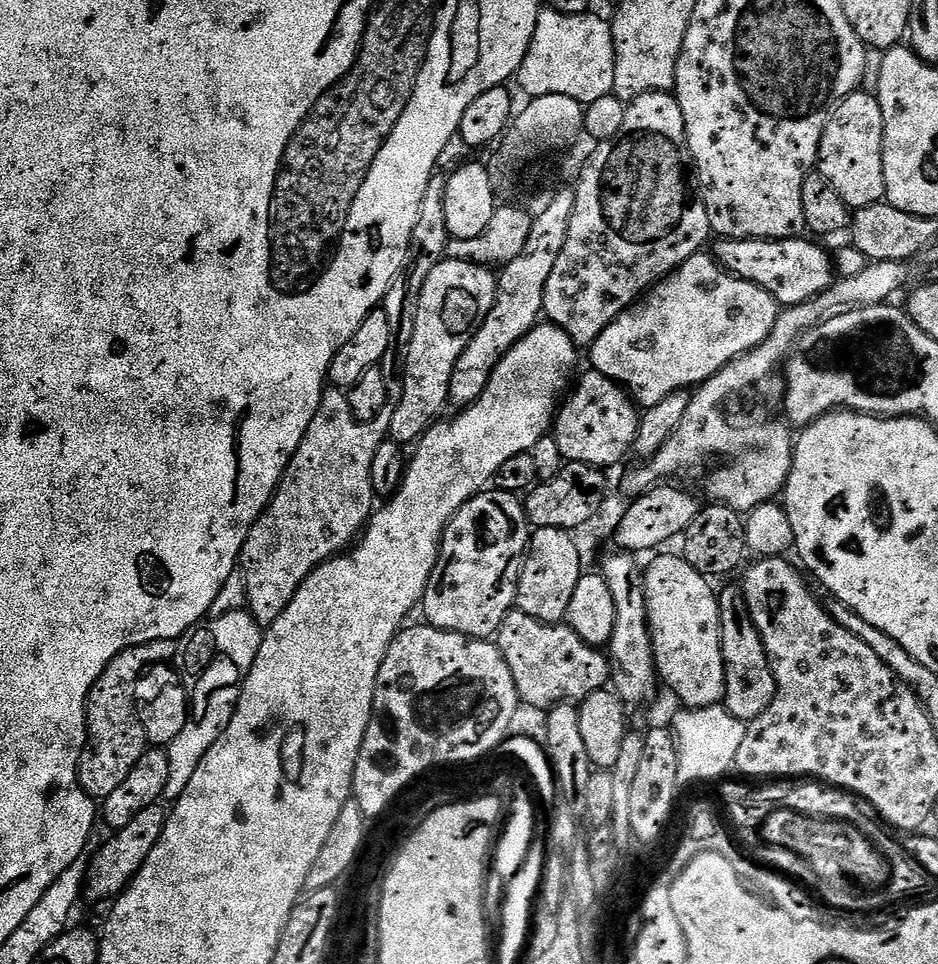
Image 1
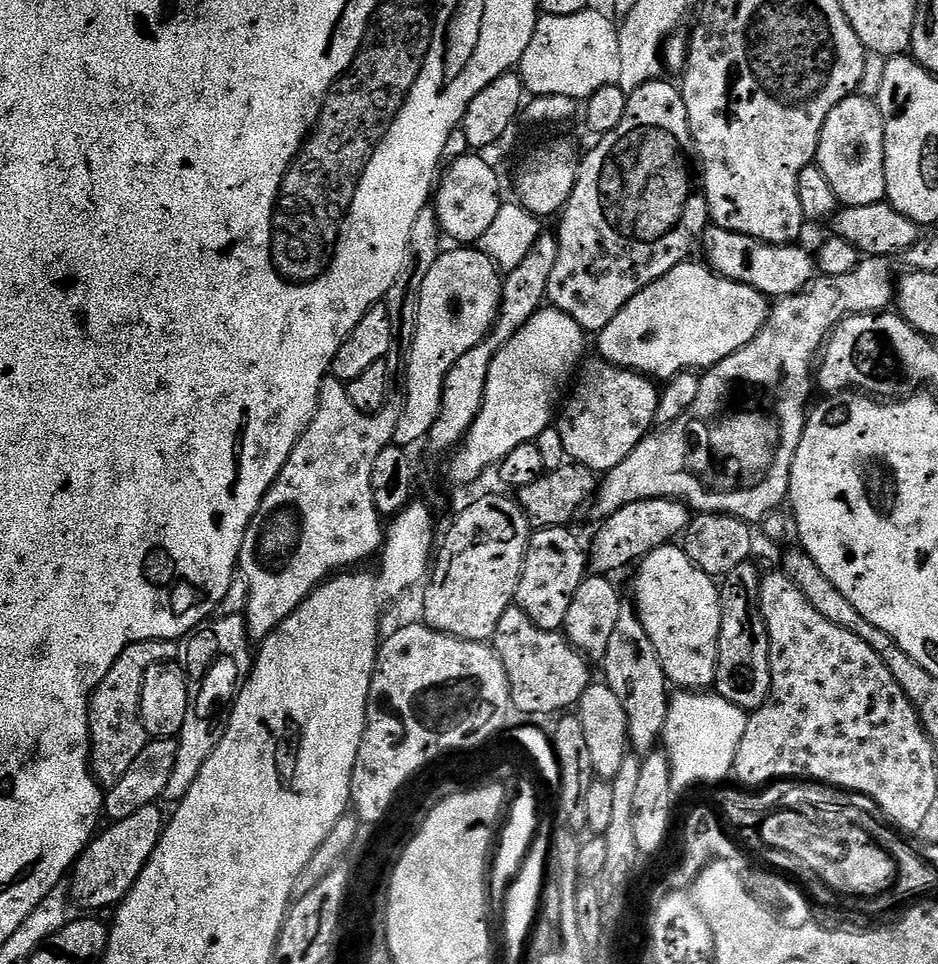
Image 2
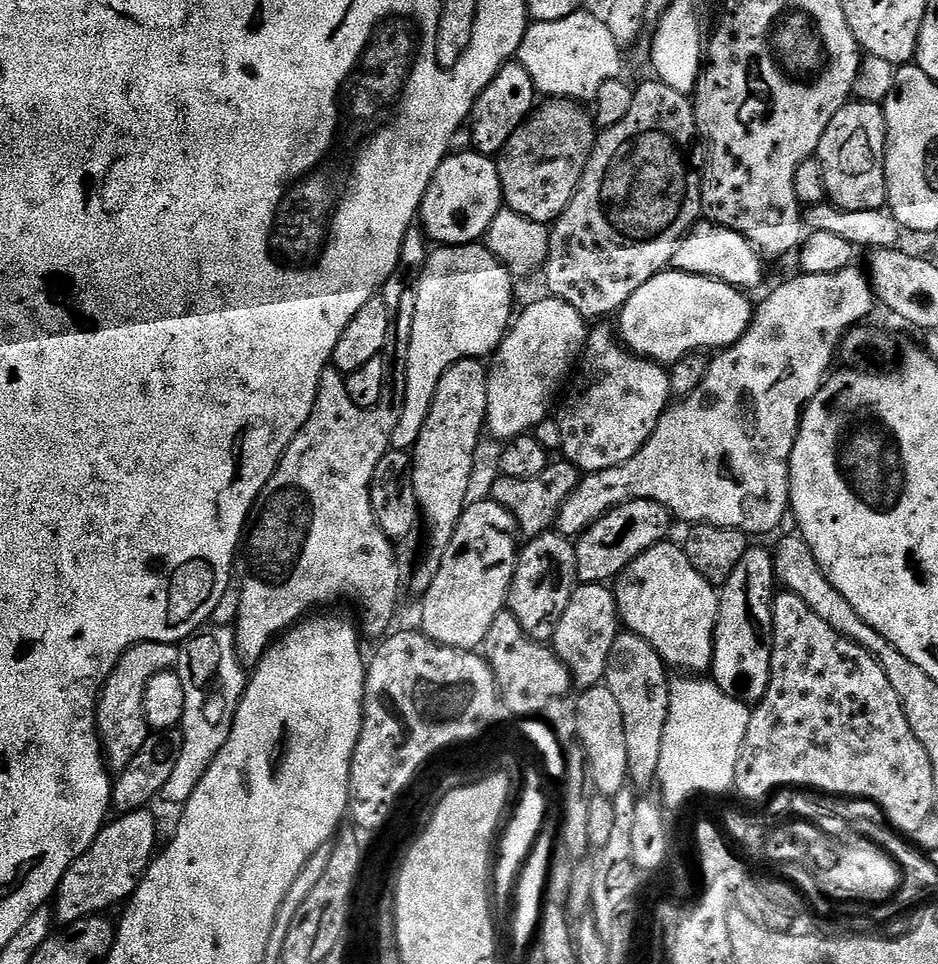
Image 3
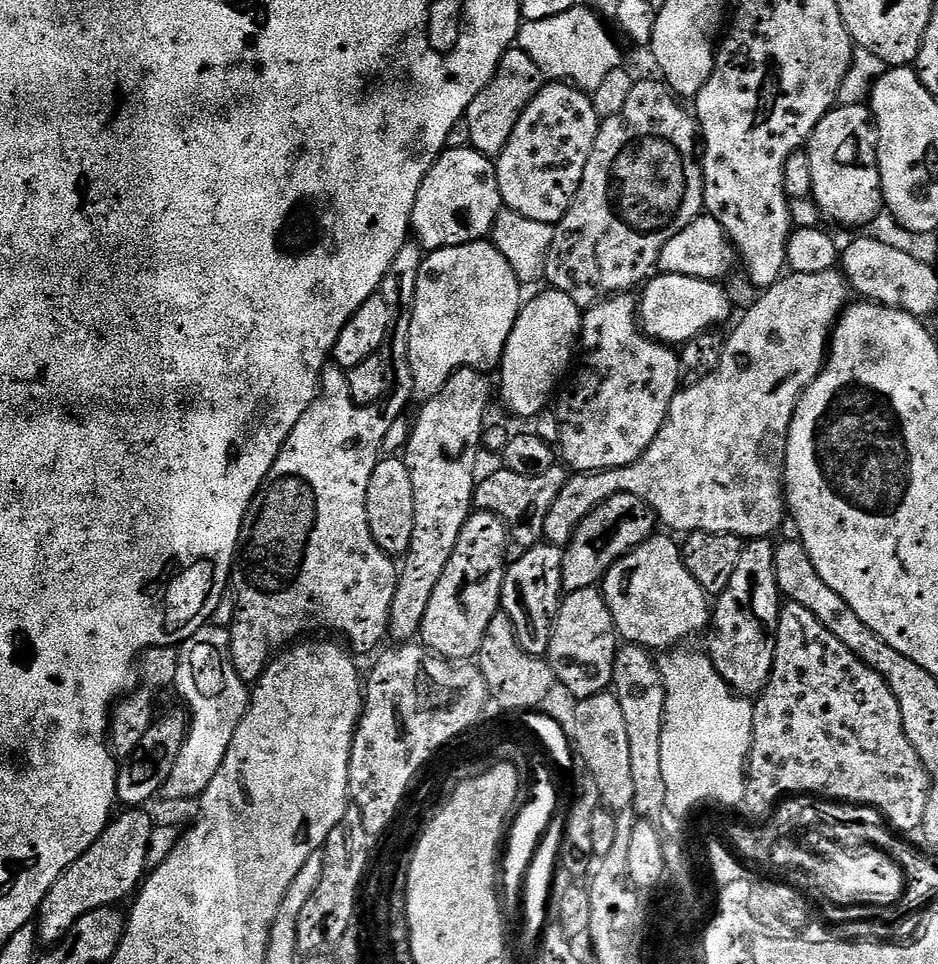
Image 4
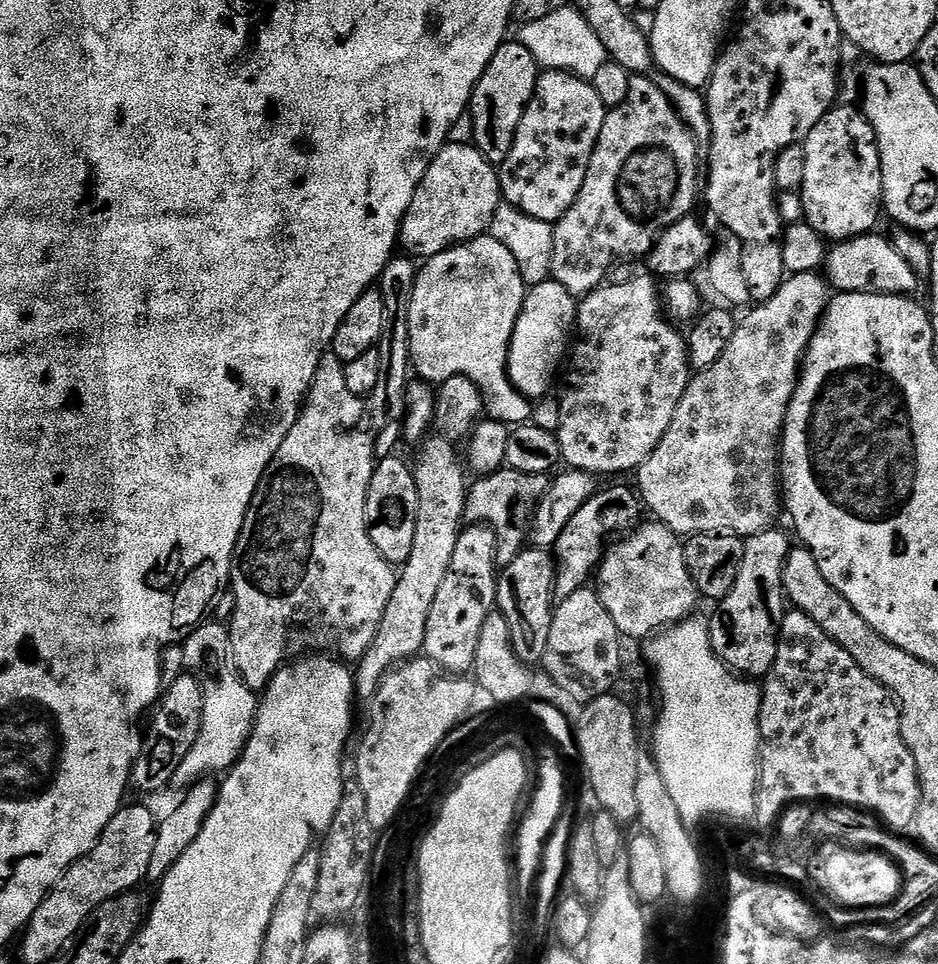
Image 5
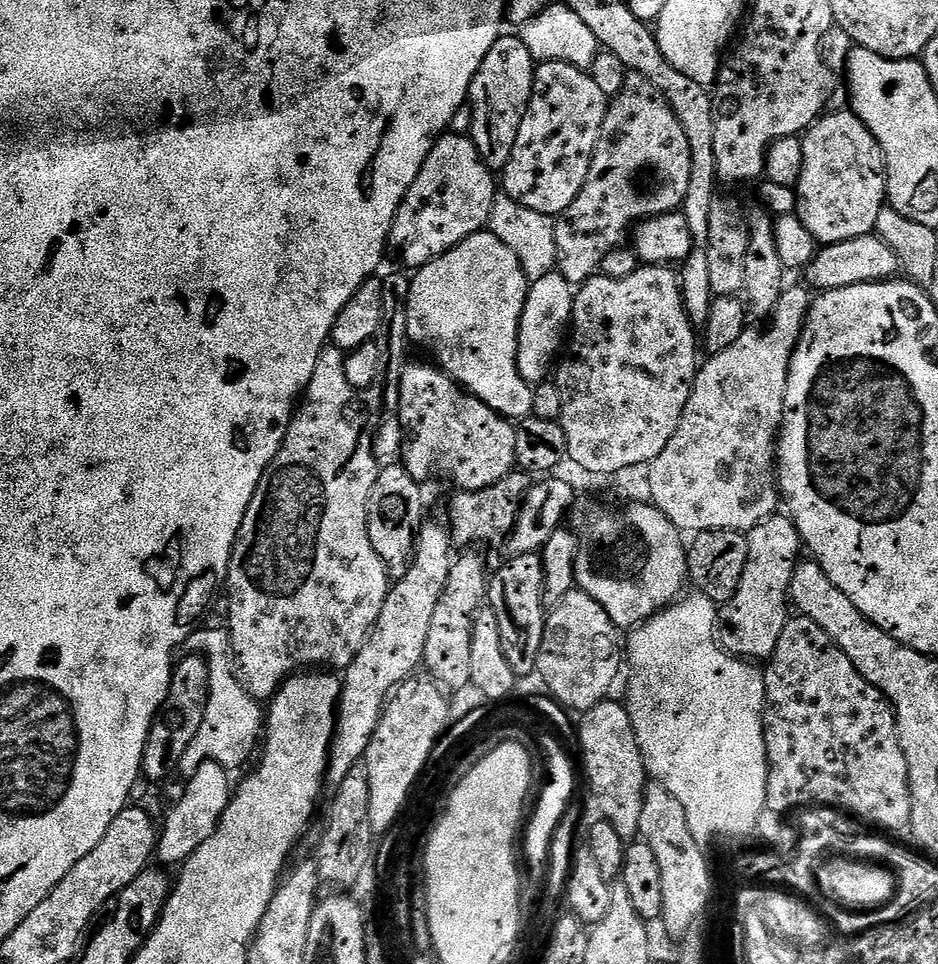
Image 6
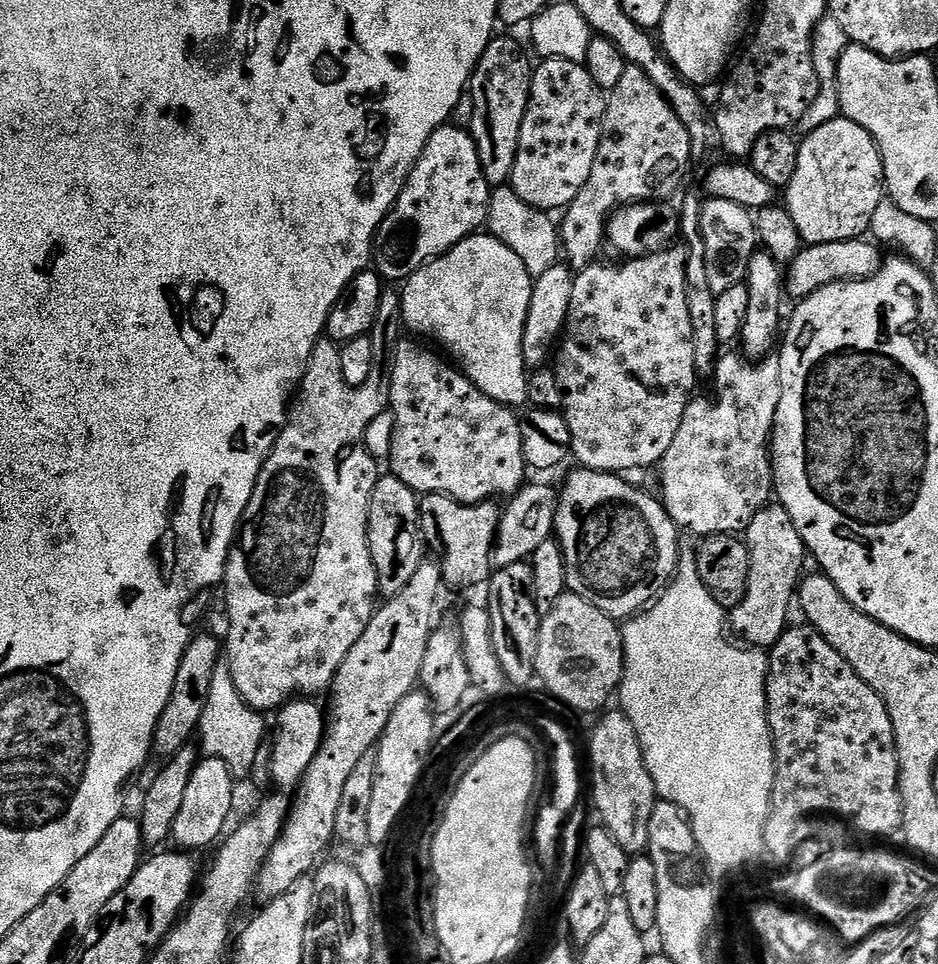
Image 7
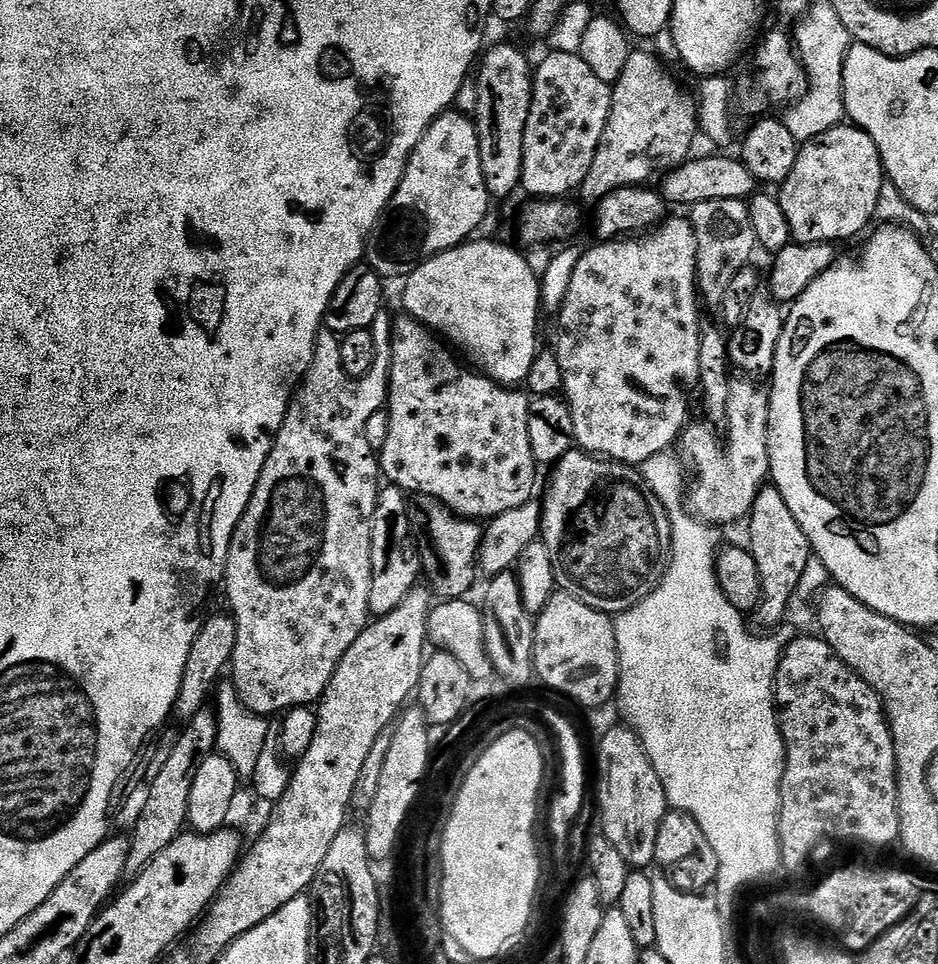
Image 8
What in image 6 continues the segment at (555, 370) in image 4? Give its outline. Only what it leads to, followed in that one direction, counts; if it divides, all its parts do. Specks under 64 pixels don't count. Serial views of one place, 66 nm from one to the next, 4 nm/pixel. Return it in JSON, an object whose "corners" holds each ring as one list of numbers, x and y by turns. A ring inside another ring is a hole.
{"corners":[[555,270,542,278,531,281,520,319,518,358,516,359,518,374,527,384,535,386,545,383,549,379,554,368,554,361,565,343,566,333,572,323,573,295,573,285,569,284,567,278],[556,351,558,351,557,356],[552,359,554,359,553,364]]}

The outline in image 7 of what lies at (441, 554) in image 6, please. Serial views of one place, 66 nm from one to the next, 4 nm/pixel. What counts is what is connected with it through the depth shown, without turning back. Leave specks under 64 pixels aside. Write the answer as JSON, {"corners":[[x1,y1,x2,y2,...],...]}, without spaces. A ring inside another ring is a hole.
{"corners":[[423,562,420,566,418,566,418,570,414,573,414,578,411,578,410,582,406,583,406,586,403,587,402,591,398,593,396,596,392,596,388,599,385,599,383,603,377,607,376,611,372,613,372,617,370,618,370,622,366,626,366,630,362,630,362,638,358,638,358,642,354,642,354,646,350,649,350,654,346,654,346,662,342,662,342,666,338,666,338,674,334,679,332,679,332,686,330,689,330,695,332,697,329,698,328,704,326,703,326,723,324,725,324,737,322,738,322,742,320,743,320,749,318,750,318,754,314,754,314,762,310,762,310,766,306,770,306,774,304,775,303,780,300,782,299,788,295,789,294,799,291,801,290,807,288,809,288,821,284,823,284,828,280,832,280,837,276,839,274,842,274,846,268,851,268,857,264,859,264,865,260,868,260,875,256,877,256,882,254,885,254,896,255,899,260,899,260,902,267,902,273,900,274,898,278,898,282,894,286,894,286,890,290,890,302,877,309,875,321,863,322,857,320,855,323,854,324,851,328,848,328,843,333,843,334,837,336,835,336,831,334,830,334,818,338,815,338,805,340,799,342,799,342,790,346,786,346,778,350,778,350,774,354,771,354,766,358,766,358,761,362,758,362,754,366,754,367,752,373,751,376,745,380,743,380,736,386,730,386,722,390,722,390,714,394,714,394,706,398,706,398,702,402,702,402,698,406,698,406,694,410,694,416,687,420,678,420,671,422,670,422,658,426,654,426,642,430,638,430,634,432,633,434,627,434,621,432,619,436,616,436,595,439,594,440,588,442,589,442,585,444,584,444,579,442,578,442,574,440,573,440,566,435,562]]}

